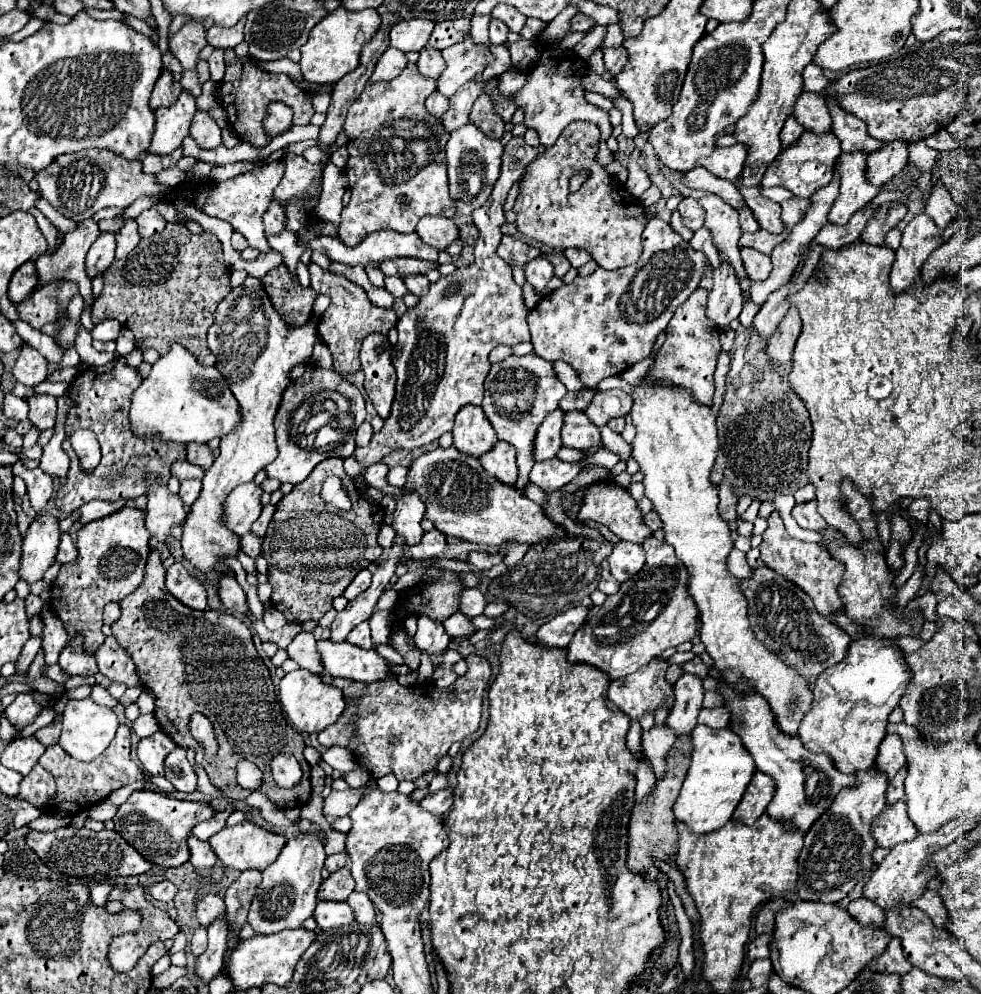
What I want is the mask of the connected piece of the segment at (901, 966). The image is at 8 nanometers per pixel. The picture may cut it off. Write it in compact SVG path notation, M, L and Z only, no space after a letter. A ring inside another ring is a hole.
M893 938L889 942L889 946L885 948L885 952L875 960L875 964L869 964L871 972L883 972L883 974L899 974L903 976L905 972L909 972L913 966L911 962L903 956L903 948L901 948L901 940Z

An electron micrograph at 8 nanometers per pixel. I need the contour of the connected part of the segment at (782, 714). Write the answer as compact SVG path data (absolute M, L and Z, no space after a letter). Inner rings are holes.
M643 378L641 384L635 386L633 400L635 404L631 408L631 416L637 428L637 436L631 442L631 456L637 460L641 472L645 474L643 478L645 496L651 500L653 510L659 514L663 522L665 542L675 548L675 556L685 564L689 572L687 594L695 600L699 608L699 618L701 618L699 638L705 644L709 656L715 660L715 666L721 672L723 680L735 692L761 694L767 700L769 710L773 712L777 728L783 734L799 736L799 724L803 716L811 710L813 688L807 682L807 678L803 678L787 662L783 662L773 648L765 646L755 638L747 618L747 598L739 590L739 578L735 578L727 568L727 556L733 550L733 538L729 534L727 522L717 512L719 488L709 480L709 474L719 450L715 416L711 414L711 408L697 406L697 402L689 398L687 390L679 390L677 386L671 386L671 388L657 386L655 378Z

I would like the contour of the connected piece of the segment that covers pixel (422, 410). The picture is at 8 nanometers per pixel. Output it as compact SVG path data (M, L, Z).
M523 138L509 140L503 152L501 176L489 202L471 214L473 224L479 230L473 264L463 266L461 272L457 268L453 274L441 276L429 286L427 296L421 296L419 304L397 320L397 394L383 430L373 434L367 446L353 450L353 458L365 468L393 450L419 448L431 444L441 434L451 432L455 414L463 406L481 406L483 382L491 368L489 352L499 344L513 346L517 342L529 342L529 328L525 324L529 310L523 304L521 286L511 278L511 266L497 256L497 246L501 240L501 226L505 224L503 204L507 192L523 178L525 168L533 158L537 158L537 148L527 146Z

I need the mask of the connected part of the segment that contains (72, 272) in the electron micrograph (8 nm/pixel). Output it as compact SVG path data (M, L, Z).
M93 218L83 220L77 224L75 230L63 236L63 242L55 250L55 254L43 254L37 258L35 266L39 272L41 284L49 284L53 278L71 280L77 284L79 294L85 298L85 308L89 308L95 300L91 294L91 280L85 274L85 254L91 244L99 238L101 230Z

